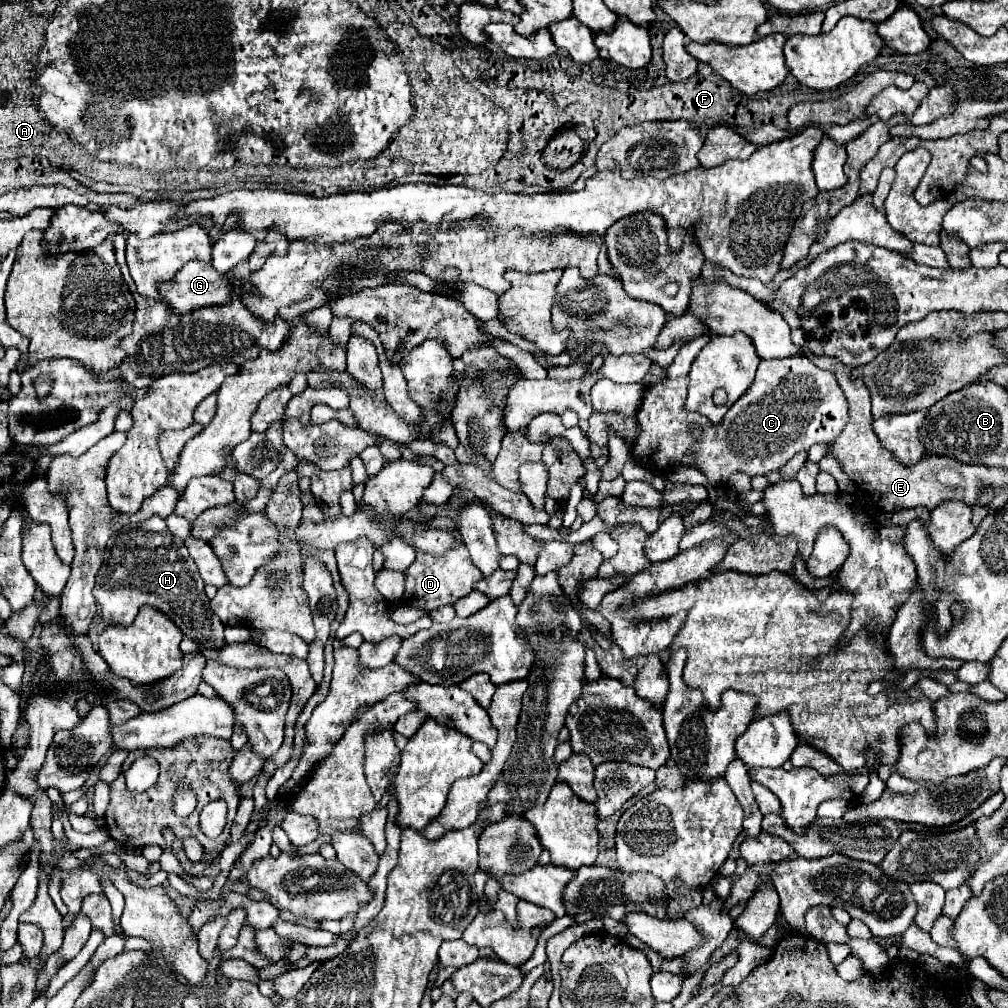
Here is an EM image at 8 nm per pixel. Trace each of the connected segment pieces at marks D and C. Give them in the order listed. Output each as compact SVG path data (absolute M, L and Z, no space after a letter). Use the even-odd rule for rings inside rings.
M458 544L454 550L450 550L444 556L416 554L416 560L406 570L406 594L402 598L402 604L430 612L440 606L454 604L458 598L470 594L474 584L482 578L484 578L482 572L472 564L472 558L464 544Z
M780 358L780 360L762 360L756 372L756 380L750 390L728 410L722 424L710 424L708 418L700 414L688 414L682 410L686 392L688 392L688 376L684 378L664 378L654 386L648 386L642 396L642 404L636 412L636 422L640 428L638 438L632 446L632 456L646 468L670 470L680 466L680 452L684 454L684 466L698 468L710 482L710 486L720 488L728 486L728 480L734 472L744 472L752 476L764 476L770 472L778 472L794 454L808 450L812 444L832 444L838 434L844 430L848 422L848 402L834 378L834 374L820 370L808 358ZM690 426L700 426L702 436L694 438L688 430Z

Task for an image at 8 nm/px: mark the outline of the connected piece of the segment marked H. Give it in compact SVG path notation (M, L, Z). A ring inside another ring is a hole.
M152 516L140 524L130 524L130 526L124 526L122 530L118 530L110 544L110 554L114 554L114 556L106 556L102 568L96 574L96 586L94 586L94 598L100 604L100 612L102 612L102 618L106 624L130 626L130 622L134 622L134 618L142 606L152 606L152 608L164 612L182 630L184 636L196 640L202 648L222 650L226 646L226 640L224 640L226 626L210 610L210 600L204 594L204 582L198 574L198 568L196 568L194 560L190 558L184 540L176 538L168 530L168 526L162 518Z

